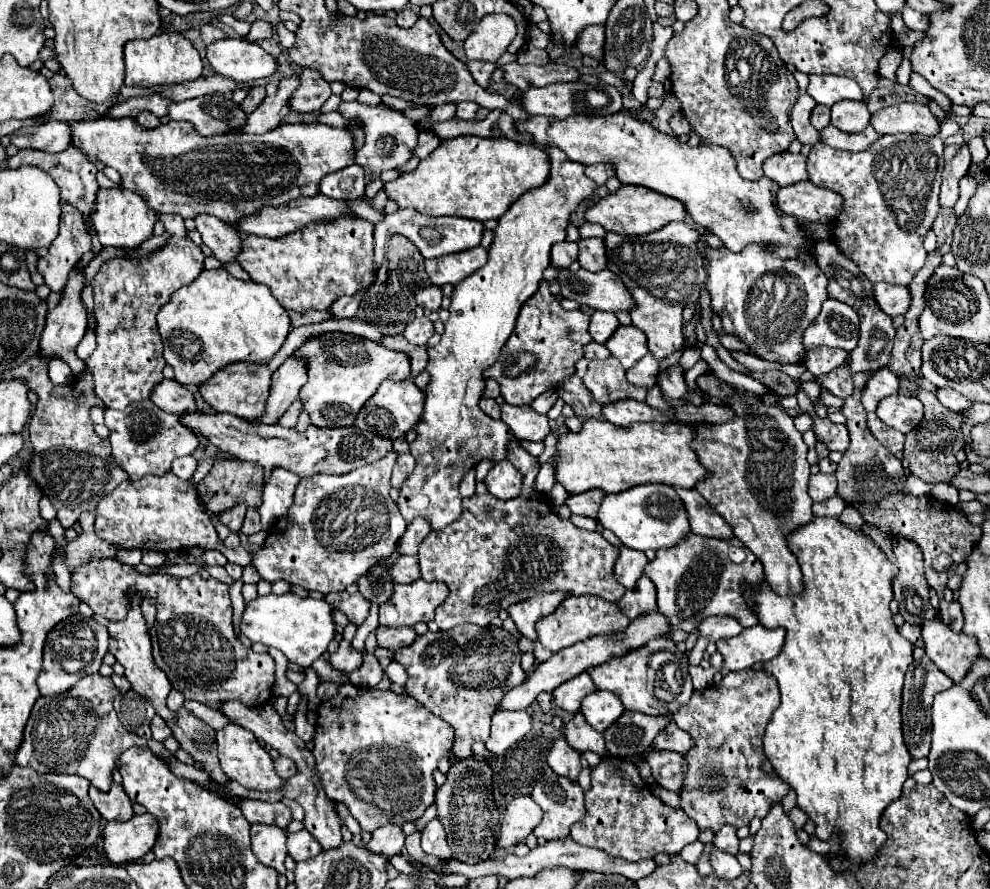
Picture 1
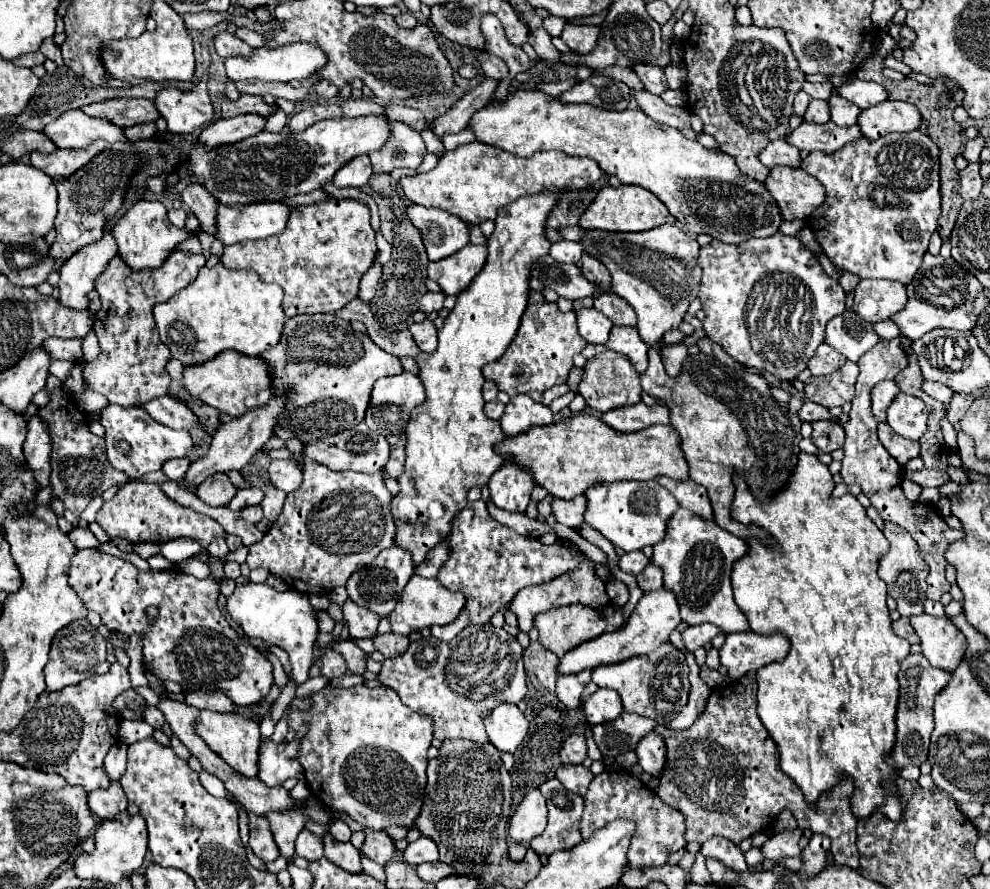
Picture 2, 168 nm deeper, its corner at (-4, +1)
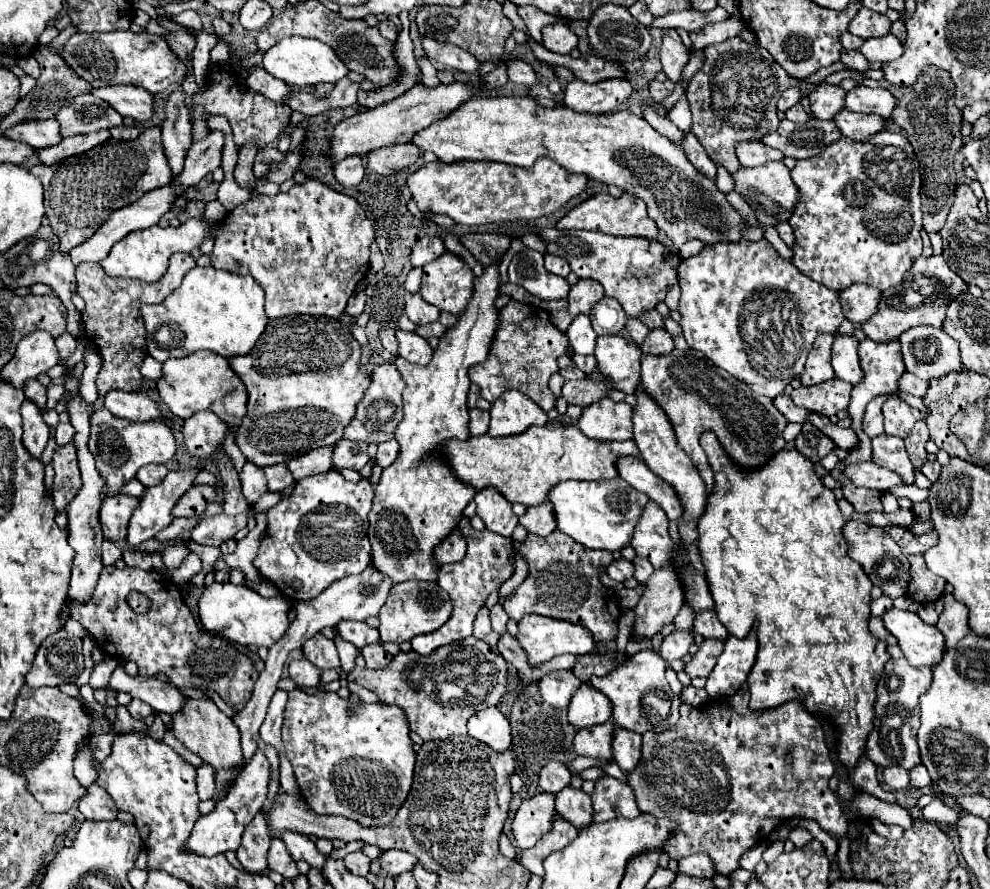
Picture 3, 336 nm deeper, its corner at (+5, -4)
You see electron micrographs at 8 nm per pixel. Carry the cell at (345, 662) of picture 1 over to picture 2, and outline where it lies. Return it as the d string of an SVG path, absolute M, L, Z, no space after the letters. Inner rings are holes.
M326 649L326 653L320 657L320 675L326 679L334 679L342 677L344 673L346 673L344 657L334 649Z

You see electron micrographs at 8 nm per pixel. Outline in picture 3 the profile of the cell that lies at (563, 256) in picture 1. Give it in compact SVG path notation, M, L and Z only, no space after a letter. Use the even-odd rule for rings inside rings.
M549 252L545 254L545 268L549 272L553 272L553 274L559 274L559 276L567 276L571 272L569 264L565 262L565 258L559 258L559 256L549 254Z

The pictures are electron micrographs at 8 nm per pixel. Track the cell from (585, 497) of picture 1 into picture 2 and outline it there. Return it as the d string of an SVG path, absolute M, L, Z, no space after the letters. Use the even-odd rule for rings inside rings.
M578 495L570 501L564 501L564 499L552 501L552 513L554 513L556 521L566 527L572 527L572 529L578 529L582 525L584 509L586 509L586 499L582 495Z

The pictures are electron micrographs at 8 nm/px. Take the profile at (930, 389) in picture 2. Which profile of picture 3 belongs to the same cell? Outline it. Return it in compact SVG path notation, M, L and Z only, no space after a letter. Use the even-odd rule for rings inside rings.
M903 374L901 382L899 382L899 390L917 398L923 398L929 390L929 382L921 382L921 378L917 378L915 374Z

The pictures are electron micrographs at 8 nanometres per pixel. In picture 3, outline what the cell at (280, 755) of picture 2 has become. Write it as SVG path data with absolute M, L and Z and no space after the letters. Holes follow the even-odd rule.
M257 748L253 758L249 760L249 764L241 770L241 774L235 776L229 794L223 800L219 800L215 810L205 814L193 828L193 834L189 836L189 844L187 844L189 850L193 850L195 854L201 854L201 856L215 856L215 854L221 854L227 850L237 850L239 842L241 842L243 826L249 820L253 820L253 816L265 804L269 780L271 780L271 764L269 764L265 752L261 748Z

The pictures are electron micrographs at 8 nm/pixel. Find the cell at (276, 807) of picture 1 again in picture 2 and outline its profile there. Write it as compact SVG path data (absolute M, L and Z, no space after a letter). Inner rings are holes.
M310 799L304 807L298 807L298 809L290 809L290 811L284 811L284 813L268 813L266 819L270 821L270 827L272 827L272 835L274 835L274 841L278 845L278 851L280 855L292 863L294 859L294 841L298 837L298 833L304 829L304 825L308 821L316 821L316 823L328 823L330 821L330 811L314 799Z

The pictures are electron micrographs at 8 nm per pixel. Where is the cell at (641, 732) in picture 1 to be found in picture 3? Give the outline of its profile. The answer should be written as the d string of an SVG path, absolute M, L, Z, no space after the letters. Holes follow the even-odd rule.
M597 724L591 728L583 728L577 732L573 740L575 752L581 756L593 756L593 758L613 758L613 724Z

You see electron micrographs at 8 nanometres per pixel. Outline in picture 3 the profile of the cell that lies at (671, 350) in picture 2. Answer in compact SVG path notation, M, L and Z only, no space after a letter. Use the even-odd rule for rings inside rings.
M651 330L649 336L643 342L643 354L653 354L653 356L665 356L673 352L673 338L669 336L667 330Z

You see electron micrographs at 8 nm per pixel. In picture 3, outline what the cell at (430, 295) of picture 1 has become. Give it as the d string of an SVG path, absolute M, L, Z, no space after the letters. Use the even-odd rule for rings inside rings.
M407 294L405 296L405 312L411 322L415 324L427 324L439 318L439 308L427 304L419 294Z

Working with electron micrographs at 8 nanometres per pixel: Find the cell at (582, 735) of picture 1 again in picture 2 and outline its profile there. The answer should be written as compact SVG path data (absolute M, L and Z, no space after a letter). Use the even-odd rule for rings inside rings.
M572 735L560 751L560 761L562 761L562 765L578 765L586 759L586 751L588 749L586 749L584 737L582 735Z

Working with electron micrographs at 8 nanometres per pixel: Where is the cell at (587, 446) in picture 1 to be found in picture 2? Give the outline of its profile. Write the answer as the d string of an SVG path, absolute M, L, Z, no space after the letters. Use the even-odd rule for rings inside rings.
M578 413L550 425L536 425L524 437L506 437L496 445L496 453L508 455L512 463L526 467L532 473L534 485L544 487L556 499L574 499L600 481L654 479L658 475L686 479L688 463L678 439L672 425L652 425L638 433L618 433L598 417Z

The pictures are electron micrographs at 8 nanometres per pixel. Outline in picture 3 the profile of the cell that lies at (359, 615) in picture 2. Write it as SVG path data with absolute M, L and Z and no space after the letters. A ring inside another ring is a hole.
M341 620L337 626L337 632L343 640L355 644L359 650L367 644L373 644L379 640L379 632L371 626L367 626L367 622L355 622L355 620Z

